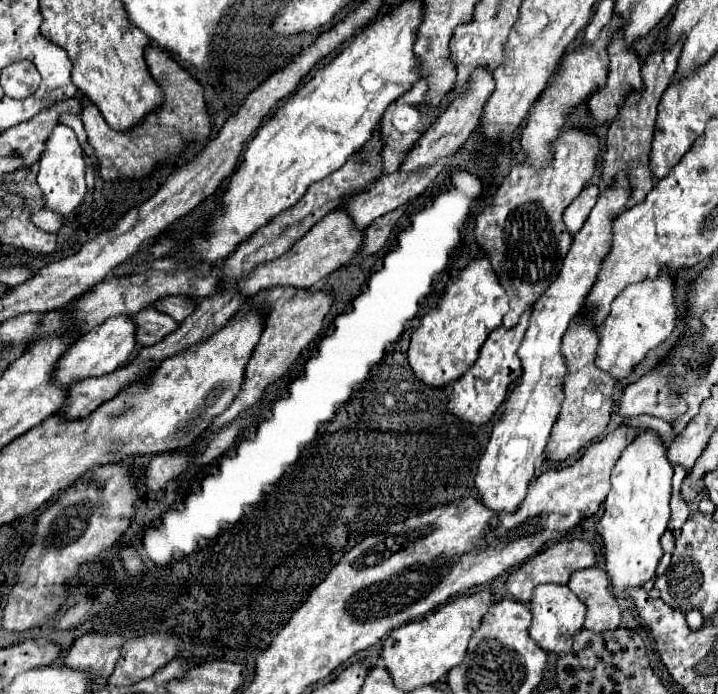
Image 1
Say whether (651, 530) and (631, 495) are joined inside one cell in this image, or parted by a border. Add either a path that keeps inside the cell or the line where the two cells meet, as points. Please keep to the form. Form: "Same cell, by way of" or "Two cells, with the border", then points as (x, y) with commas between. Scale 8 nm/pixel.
Same cell, by way of (651, 531), (645, 537)

